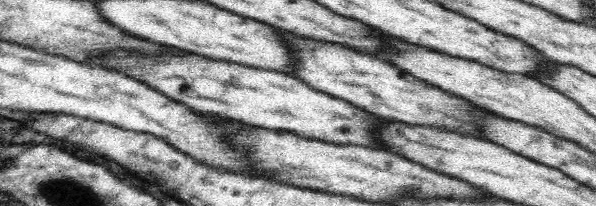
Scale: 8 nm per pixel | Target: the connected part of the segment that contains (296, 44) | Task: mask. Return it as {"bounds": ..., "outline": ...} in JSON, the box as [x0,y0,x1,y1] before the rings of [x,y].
{"bounds":[277,29,489,141],"outline":[[[279,29],[277,32],[291,44],[293,56],[297,58],[295,61],[298,70],[296,78],[301,79],[313,89],[348,101],[365,111],[381,116],[384,120],[400,121],[417,127],[426,125],[463,137],[489,141],[481,128],[487,112],[469,100],[424,83],[415,75],[401,71],[399,67],[391,63],[371,55],[357,53],[345,45],[301,39]]]}

